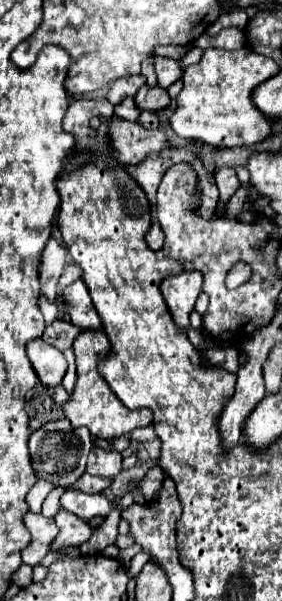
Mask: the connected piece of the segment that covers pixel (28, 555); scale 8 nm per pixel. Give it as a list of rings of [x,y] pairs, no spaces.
[[[27,513],[25,515],[25,525],[33,535],[33,543],[21,553],[23,563],[29,567],[35,567],[43,561],[43,557],[51,551],[51,545],[59,533],[59,527],[55,525],[53,519],[43,517],[41,513]]]

